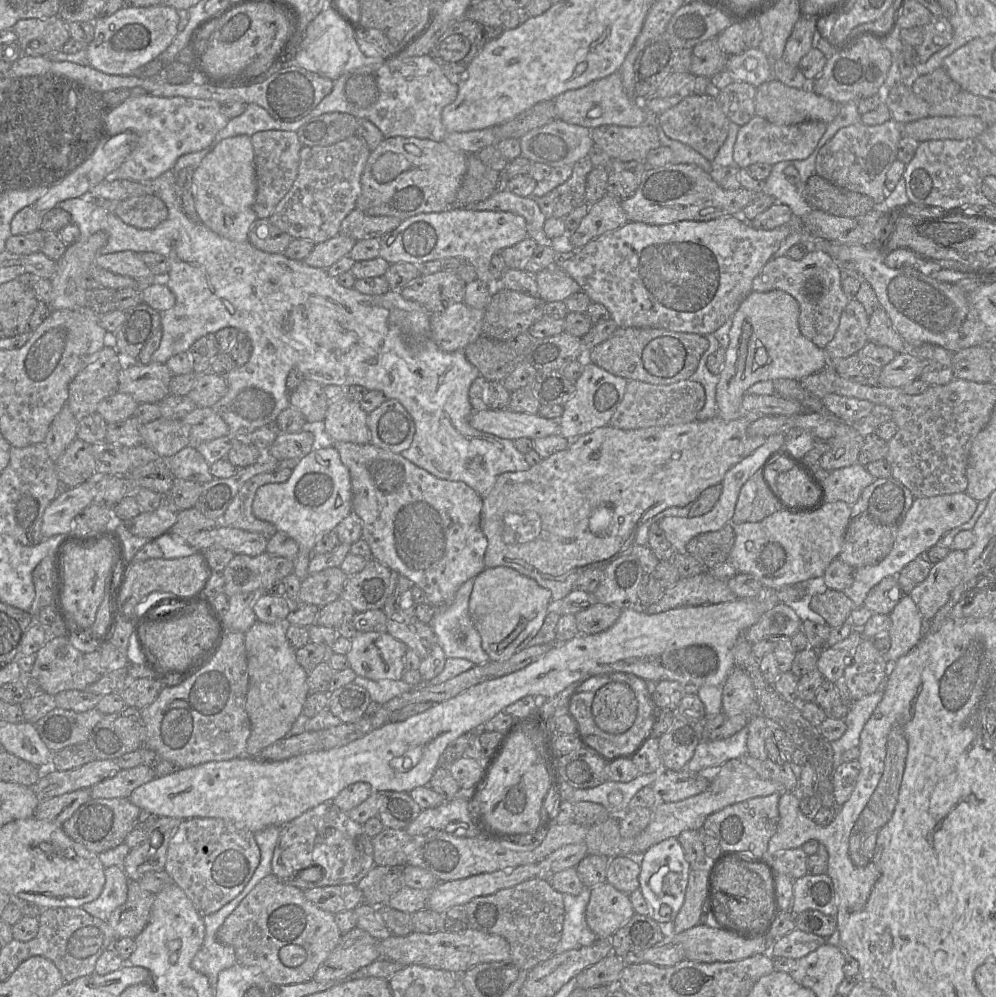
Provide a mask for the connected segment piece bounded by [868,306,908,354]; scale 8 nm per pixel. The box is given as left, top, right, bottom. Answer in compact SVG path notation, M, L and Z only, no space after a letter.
M878 306L869 316L868 341L877 345L888 346L897 354L908 348L881 306Z

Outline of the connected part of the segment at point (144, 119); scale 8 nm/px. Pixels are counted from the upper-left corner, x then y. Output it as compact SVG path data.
M131 95L121 104L112 107L106 118L106 135L115 136L126 133L131 136L131 152L125 161L112 173L111 178L150 182L172 169L180 156L208 147L229 120L221 111L221 103L215 100L182 96Z

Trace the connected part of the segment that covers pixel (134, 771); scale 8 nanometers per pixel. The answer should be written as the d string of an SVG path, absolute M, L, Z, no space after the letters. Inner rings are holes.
M141 764L120 770L115 776L94 785L90 789L91 798L128 798L133 790L156 777L154 769Z

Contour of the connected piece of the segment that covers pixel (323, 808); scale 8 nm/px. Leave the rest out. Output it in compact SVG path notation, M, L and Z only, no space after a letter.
M332 801L321 803L279 827L271 874L301 891L356 885L375 866L372 838L365 833L363 825L353 821Z

